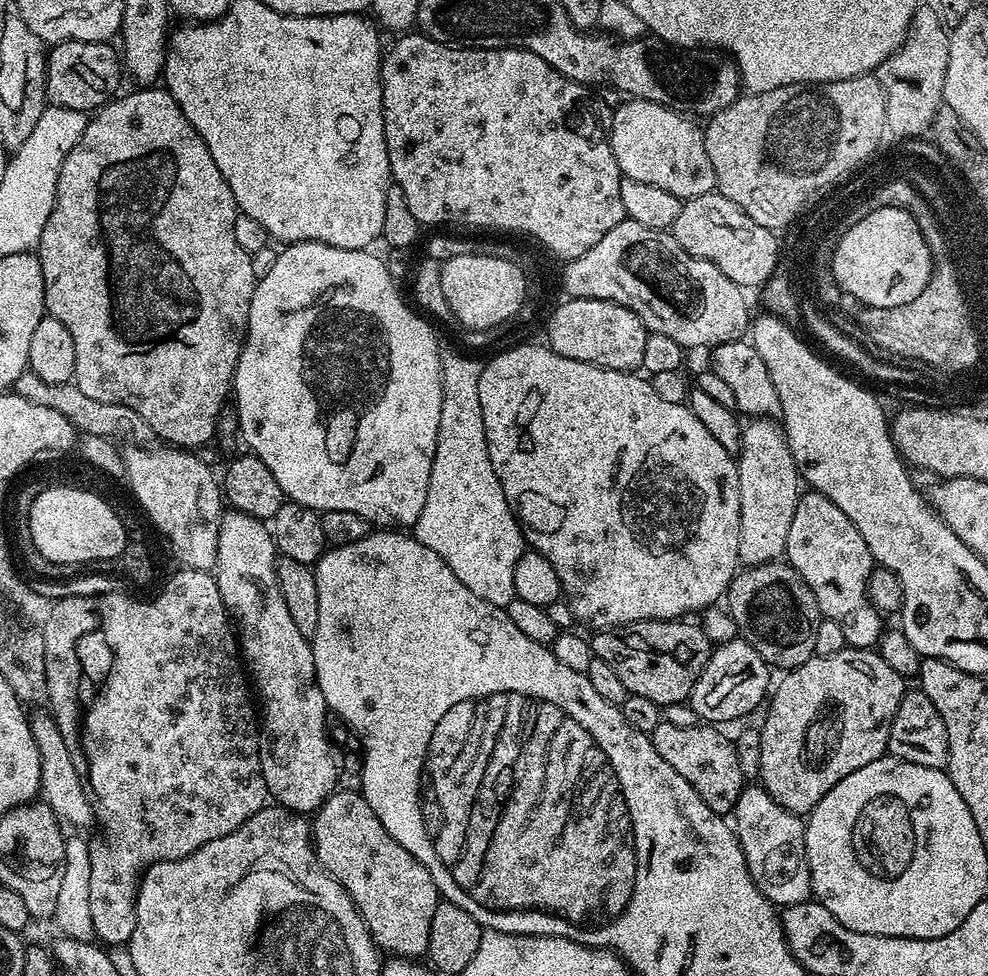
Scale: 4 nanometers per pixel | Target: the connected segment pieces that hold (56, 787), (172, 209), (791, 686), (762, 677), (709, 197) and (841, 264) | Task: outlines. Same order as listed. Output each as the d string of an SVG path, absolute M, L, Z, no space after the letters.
M40 710L35 717L34 715L29 719L28 725L34 734L34 742L38 746L38 758L42 766L42 774L40 775L40 792L42 793L43 803L50 806L50 810L58 818L69 820L73 824L73 829L84 830L80 828L93 827L94 813L92 810L92 803L90 801L89 793L86 791L86 785L82 779L82 774L74 766L74 758L70 758L70 750L66 746L66 738L62 738L62 730L58 730L55 719L47 711Z
M140 86L137 92L125 91L108 101L89 119L86 130L82 130L82 138L78 138L78 146L66 154L66 162L62 162L62 170L58 174L58 190L54 210L46 222L46 230L42 230L42 238L38 245L38 255L42 266L42 282L44 283L44 307L47 315L58 318L66 330L70 330L70 338L74 338L74 383L82 394L95 398L97 402L114 402L122 406L130 406L140 417L152 427L163 443L185 450L200 450L217 435L217 425L225 411L224 403L229 403L233 391L232 378L236 375L236 363L240 357L240 349L244 347L244 338L248 331L248 315L250 302L254 298L257 279L251 266L252 256L242 246L238 246L234 238L234 222L238 209L234 202L234 194L230 194L230 186L226 186L226 178L222 178L222 170L214 166L214 158L210 158L210 150L206 150L206 142L190 126L186 114L174 102L174 98L163 86Z
M846 646L838 650L838 654L826 654L825 656L814 655L802 666L785 671L780 680L780 685L775 685L770 699L767 701L768 717L764 720L764 729L760 732L760 780L759 783L786 810L797 814L807 814L846 778L846 774L854 774L854 770L862 770L862 766L870 766L870 762L879 760L888 752L888 739L890 738L890 726L894 722L894 714L898 714L898 706L904 698L906 691L905 677L899 676L888 663L881 658L879 651L870 648L853 648Z
M733 638L717 643L713 647L710 658L694 686L690 697L690 705L692 704L693 710L700 715L697 717L701 721L707 722L712 726L724 726L727 720L740 720L743 716L750 715L760 703L760 707L765 703L766 697L770 692L770 684L768 688L768 672L770 673L770 666L761 658L758 650L754 650L754 646L748 644L747 640Z
M718 190L698 194L698 198L683 201L678 210L678 218L674 218L670 231L682 250L686 250L694 258L702 258L718 266L718 270L722 270L722 274L726 274L730 282L745 290L763 288L780 261L782 244L779 239L776 241L777 233L766 226L758 226L758 222L754 222L754 218L750 218L750 214L742 210L742 206L730 202L730 198L726 198Z
M884 208L877 216L867 216L864 224L856 224L856 229L839 243L837 262L833 264L835 287L844 296L852 296L861 305L870 308L893 308L914 302L932 277L932 256L930 246L919 229L919 222L906 209Z

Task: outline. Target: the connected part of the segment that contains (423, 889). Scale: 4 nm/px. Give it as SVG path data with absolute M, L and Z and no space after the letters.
M359 791L333 792L314 814L311 826L312 847L316 850L317 862L344 887L346 894L350 894L377 949L396 958L423 957L428 950L431 918L442 900L434 878L430 878L430 870L426 870L426 866L422 866L422 862L418 862L418 858L414 858L406 846L390 838L390 830L378 822L378 814L370 810L366 798Z

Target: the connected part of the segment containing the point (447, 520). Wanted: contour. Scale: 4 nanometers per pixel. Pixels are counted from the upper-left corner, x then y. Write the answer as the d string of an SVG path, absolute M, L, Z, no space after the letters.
M445 351L441 355L440 365L442 366L442 418L438 418L438 442L430 470L430 487L426 489L426 506L422 506L422 514L418 514L414 525L414 535L418 542L422 542L422 546L430 546L430 550L434 550L434 554L438 554L438 558L442 558L442 562L446 562L446 566L450 566L454 578L458 578L458 582L462 582L462 586L466 586L466 590L478 594L478 598L482 598L482 602L490 602L494 606L507 609L508 604L516 599L514 566L518 566L518 560L522 558L522 554L526 550L526 541L520 530L520 521L516 519L512 507L506 502L502 482L498 482L498 474L494 474L494 466L490 462L490 450L486 446L486 426L482 422L482 406L478 403L478 378L482 378L484 364L481 361L476 361L472 356Z

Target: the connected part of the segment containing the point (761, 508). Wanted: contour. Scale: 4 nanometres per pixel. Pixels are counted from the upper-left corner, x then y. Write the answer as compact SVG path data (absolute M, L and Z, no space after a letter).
M752 418L743 425L736 469L740 507L740 564L751 566L779 561L786 553L786 538L790 534L790 522L802 495L802 481L784 429L775 419Z

